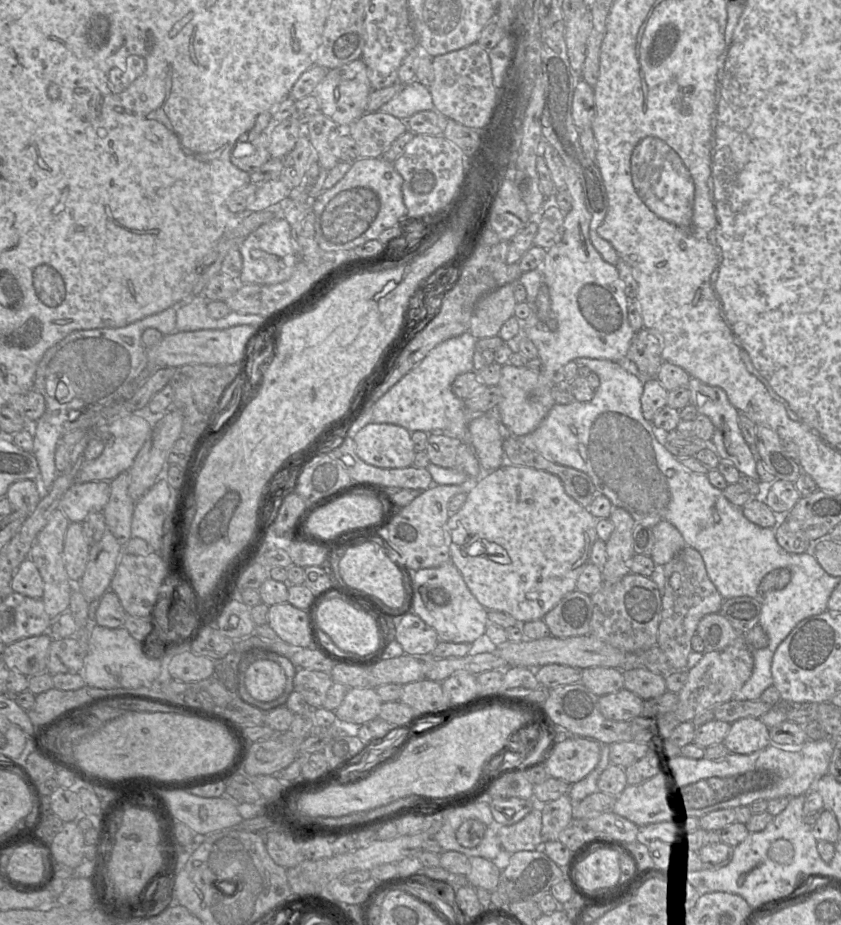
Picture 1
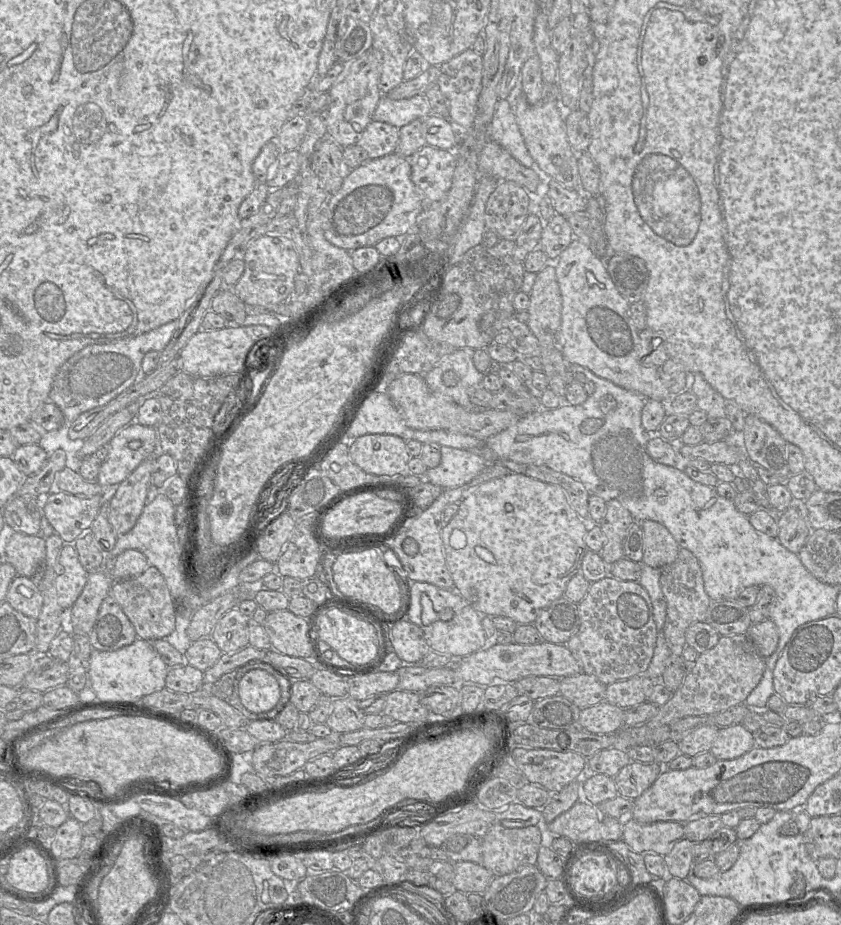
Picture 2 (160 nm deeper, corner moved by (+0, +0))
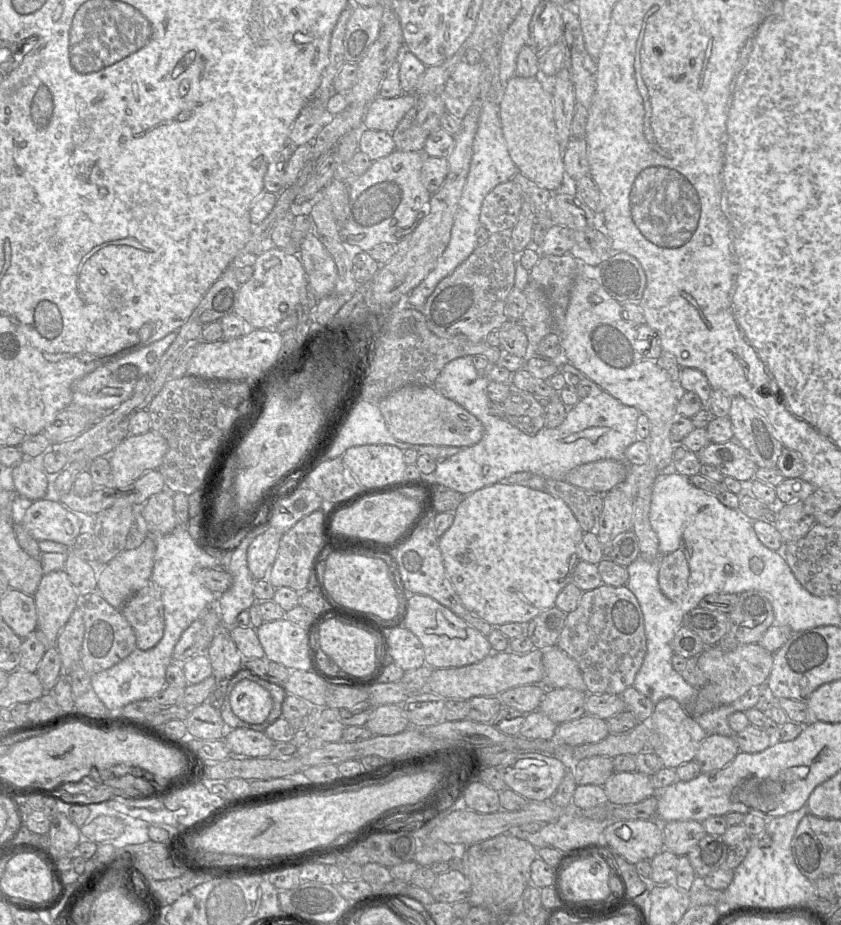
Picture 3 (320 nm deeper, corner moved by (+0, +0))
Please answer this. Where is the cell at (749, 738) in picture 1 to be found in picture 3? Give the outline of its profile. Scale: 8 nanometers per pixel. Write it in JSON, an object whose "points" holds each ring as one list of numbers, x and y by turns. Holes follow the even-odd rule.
{"points":[[710,734,700,744,695,761,702,773,717,771,728,765,738,752,739,747,733,735]]}

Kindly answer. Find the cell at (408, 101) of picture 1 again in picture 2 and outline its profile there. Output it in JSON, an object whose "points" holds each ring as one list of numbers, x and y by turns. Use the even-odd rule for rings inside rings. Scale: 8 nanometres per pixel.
{"points":[[425,94,409,99,391,100,382,95,375,110,373,120,402,128,418,119,425,119,432,113]]}

